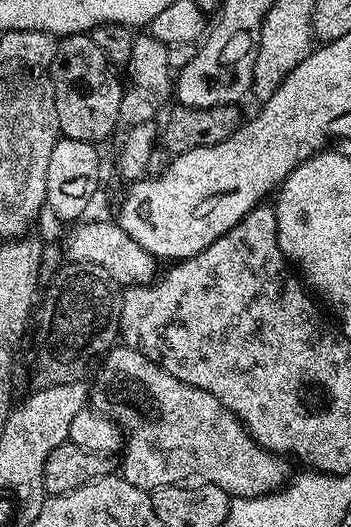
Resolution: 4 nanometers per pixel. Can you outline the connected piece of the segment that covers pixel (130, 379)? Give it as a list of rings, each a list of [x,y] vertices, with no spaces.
[[[125,345],[111,347],[101,363],[97,368],[99,371],[94,379],[94,387],[92,383],[92,403],[99,412],[108,412],[109,418],[124,432],[124,446],[120,452],[120,475],[128,481],[128,485],[136,485],[142,491],[153,493],[157,487],[211,483],[224,489],[227,495],[239,499],[271,495],[273,491],[286,486],[291,478],[291,464],[283,456],[263,449],[247,433],[246,426],[240,422],[238,416],[220,401],[216,401],[212,393],[196,389],[172,377],[154,360],[144,357],[144,353]]]

